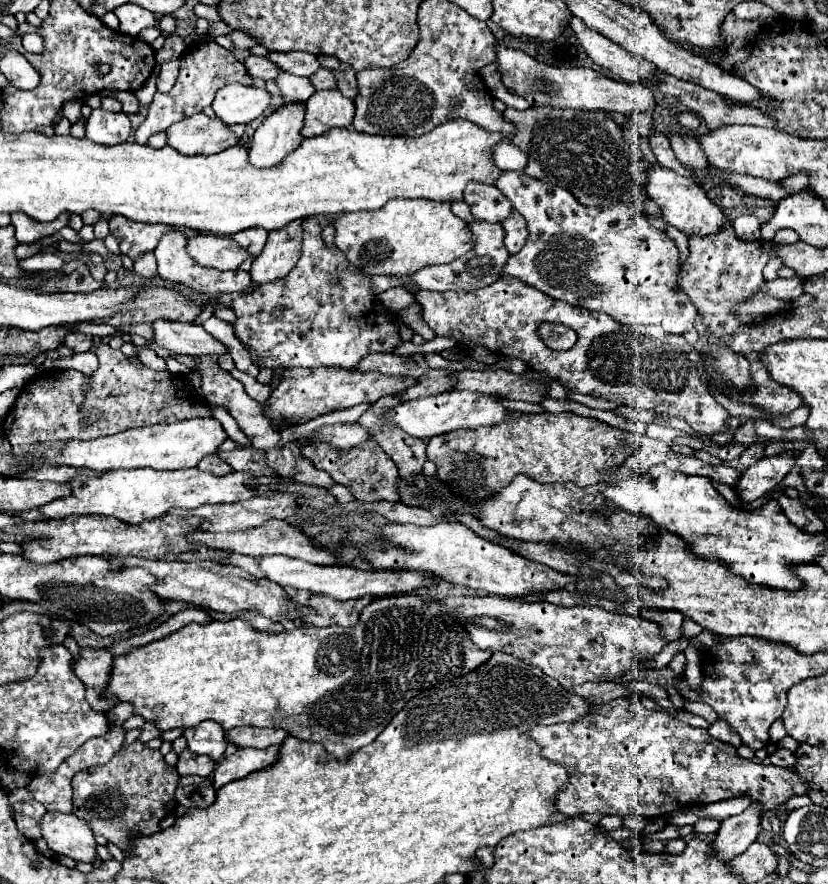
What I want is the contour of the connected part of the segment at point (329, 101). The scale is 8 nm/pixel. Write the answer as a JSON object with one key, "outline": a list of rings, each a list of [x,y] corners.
{"outline":[[[338,88],[318,90],[306,100],[306,118],[302,136],[320,136],[332,128],[350,128],[354,118],[354,102]]]}

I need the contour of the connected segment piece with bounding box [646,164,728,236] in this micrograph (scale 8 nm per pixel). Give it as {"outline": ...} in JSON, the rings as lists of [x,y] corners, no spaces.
{"outline":[[[646,164],[646,194],[664,210],[664,220],[682,230],[684,234],[714,234],[728,222],[724,212],[710,202],[704,188],[696,180],[680,176],[670,168]]]}

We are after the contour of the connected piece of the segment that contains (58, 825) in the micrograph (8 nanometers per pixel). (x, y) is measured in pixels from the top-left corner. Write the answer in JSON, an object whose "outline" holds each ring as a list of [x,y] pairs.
{"outline":[[[46,812],[42,818],[42,834],[48,846],[62,856],[70,856],[80,862],[94,862],[98,856],[94,832],[88,822],[76,814]]]}

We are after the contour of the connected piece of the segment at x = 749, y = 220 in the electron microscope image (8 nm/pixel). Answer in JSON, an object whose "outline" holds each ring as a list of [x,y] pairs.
{"outline":[[[738,216],[732,226],[740,240],[760,240],[760,222],[756,216]]]}

